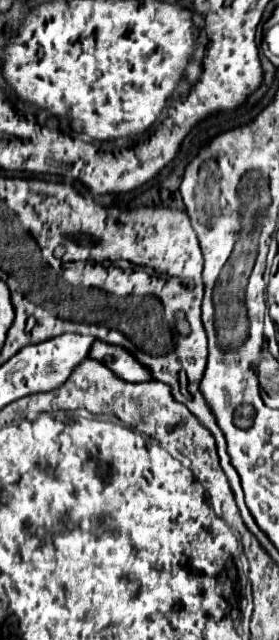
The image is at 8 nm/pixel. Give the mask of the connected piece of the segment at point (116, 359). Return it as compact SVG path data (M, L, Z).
M95 341L93 349L89 351L89 357L103 361L103 365L107 365L119 379L125 379L129 383L141 383L151 379L149 371L143 365L139 365L139 361L135 361L135 357L123 347Z

